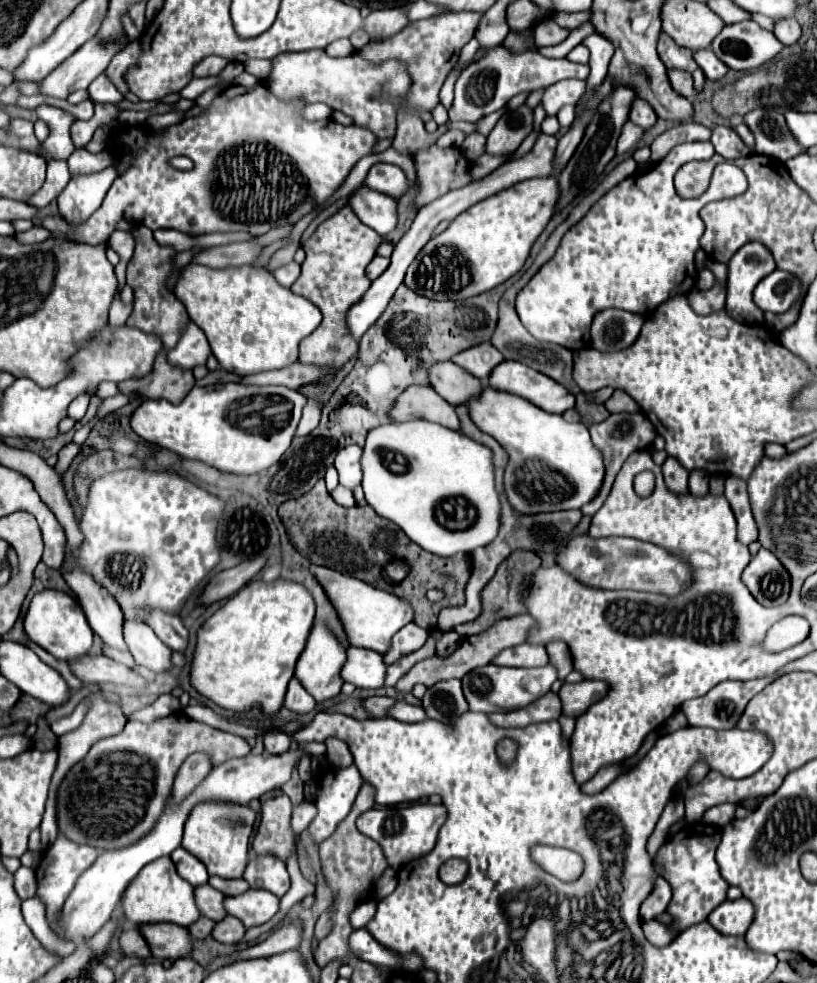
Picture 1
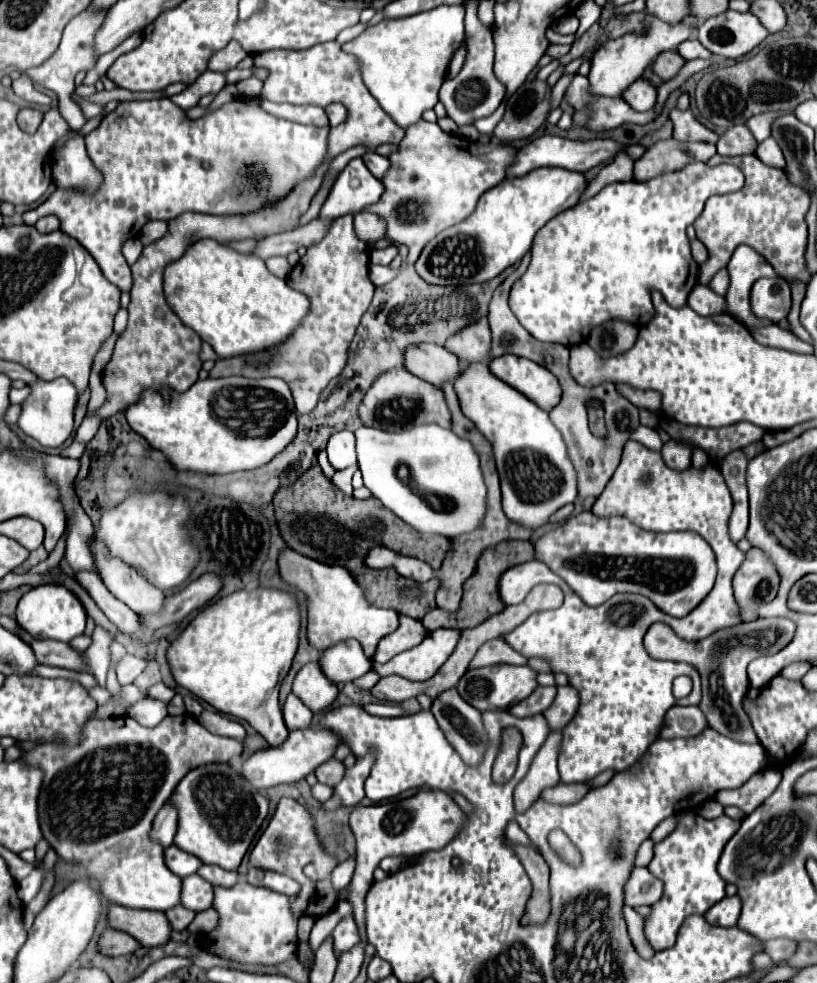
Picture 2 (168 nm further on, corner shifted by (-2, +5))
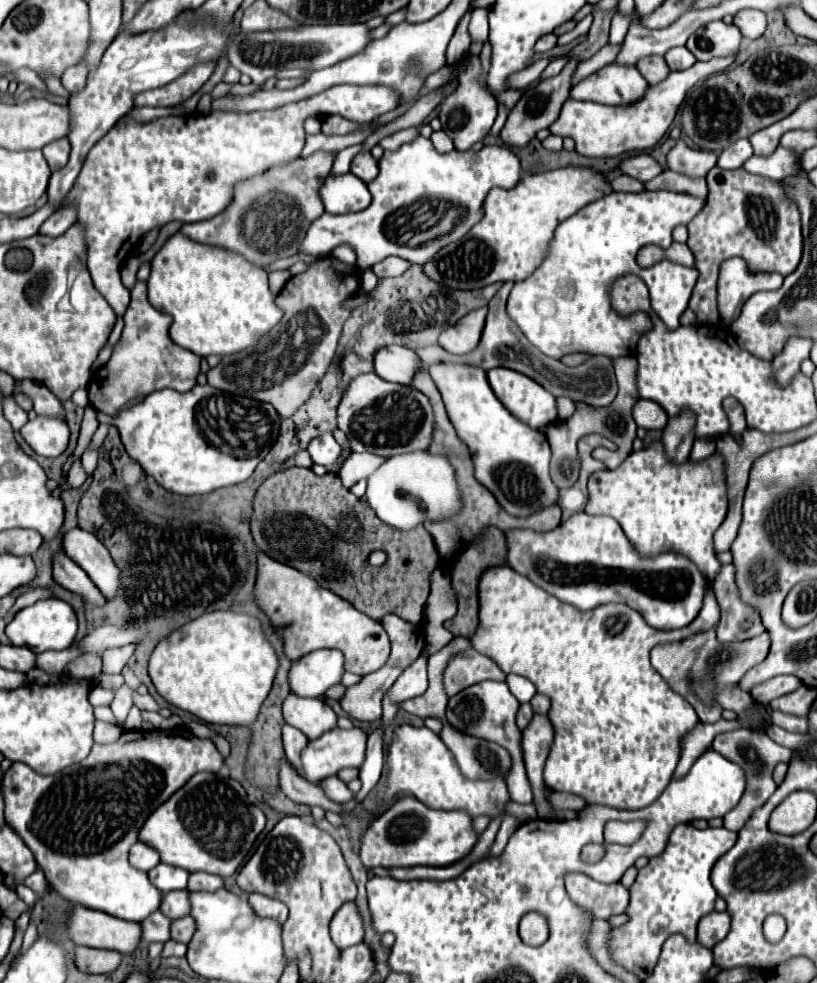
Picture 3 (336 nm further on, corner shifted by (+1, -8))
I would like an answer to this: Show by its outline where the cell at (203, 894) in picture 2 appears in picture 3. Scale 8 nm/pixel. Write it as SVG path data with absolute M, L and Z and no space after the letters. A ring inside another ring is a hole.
M183 889L183 891L163 893L159 911L163 915L169 915L169 919L179 919L179 917L189 915L189 891Z

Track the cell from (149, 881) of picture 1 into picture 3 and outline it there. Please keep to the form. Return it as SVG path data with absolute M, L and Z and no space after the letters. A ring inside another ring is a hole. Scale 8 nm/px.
M187 727L167 731L125 731L121 739L111 745L95 743L87 759L55 775L39 775L25 763L13 763L1 781L5 823L13 825L13 831L17 831L25 845L31 847L37 867L63 899L139 923L159 909L161 891L149 883L147 873L129 865L129 847L137 843L137 835L145 819L177 789L181 789L193 773L217 773L221 765L223 757L215 743L195 737Z

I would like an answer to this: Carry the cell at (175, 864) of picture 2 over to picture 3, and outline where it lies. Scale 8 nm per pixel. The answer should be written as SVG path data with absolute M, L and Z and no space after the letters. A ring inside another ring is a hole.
M159 863L147 875L149 875L149 881L163 893L175 891L175 889L185 889L187 879L189 879L189 871L167 865L167 863Z

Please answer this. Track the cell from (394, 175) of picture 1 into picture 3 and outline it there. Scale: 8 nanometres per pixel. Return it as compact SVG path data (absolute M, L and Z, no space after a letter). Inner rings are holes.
M361 151L353 157L351 161L351 173L357 175L359 179L363 179L365 183L369 183L371 179L377 177L379 169L377 169L377 161L373 159L373 155L369 151Z

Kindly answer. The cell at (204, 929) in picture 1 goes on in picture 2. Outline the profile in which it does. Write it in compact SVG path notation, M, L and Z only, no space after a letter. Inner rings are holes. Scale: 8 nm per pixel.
M176 906L176 908L168 910L166 916L168 916L168 920L170 920L172 930L184 932L184 930L190 926L192 918L196 918L196 912L194 912L194 910L188 910L188 908L184 908L184 906Z

